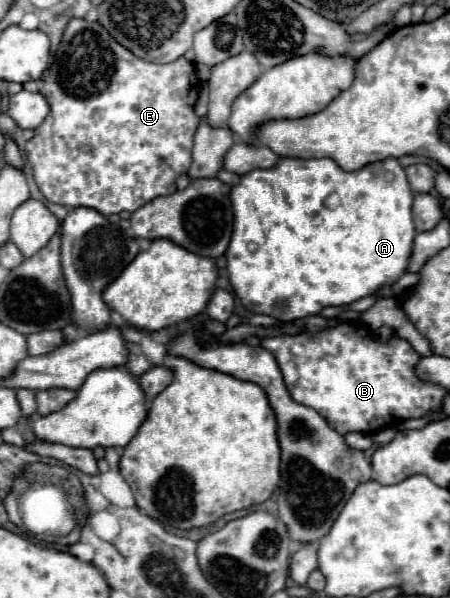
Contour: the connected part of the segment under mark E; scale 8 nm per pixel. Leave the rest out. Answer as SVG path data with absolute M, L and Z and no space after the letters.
M72 18L64 30L60 48L54 56L54 64L50 68L50 84L48 84L48 74L44 78L44 88L40 90L42 96L48 100L52 100L52 110L50 114L44 118L44 122L34 130L32 140L28 140L26 144L26 156L28 162L32 164L34 170L34 180L40 188L40 192L46 196L46 200L54 202L54 204L62 204L62 206L88 206L98 210L104 216L110 214L120 214L122 210L134 212L138 210L138 206L144 206L146 202L158 198L158 196L166 196L172 194L176 190L176 178L180 174L184 174L190 168L192 162L192 144L194 144L194 134L198 128L200 118L194 114L194 102L196 102L196 72L194 72L194 64L190 64L188 60L174 60L170 64L152 64L152 62L142 62L142 58L134 56L130 50L126 50L122 44L118 44L108 30L100 24L100 22L86 22L80 18Z

